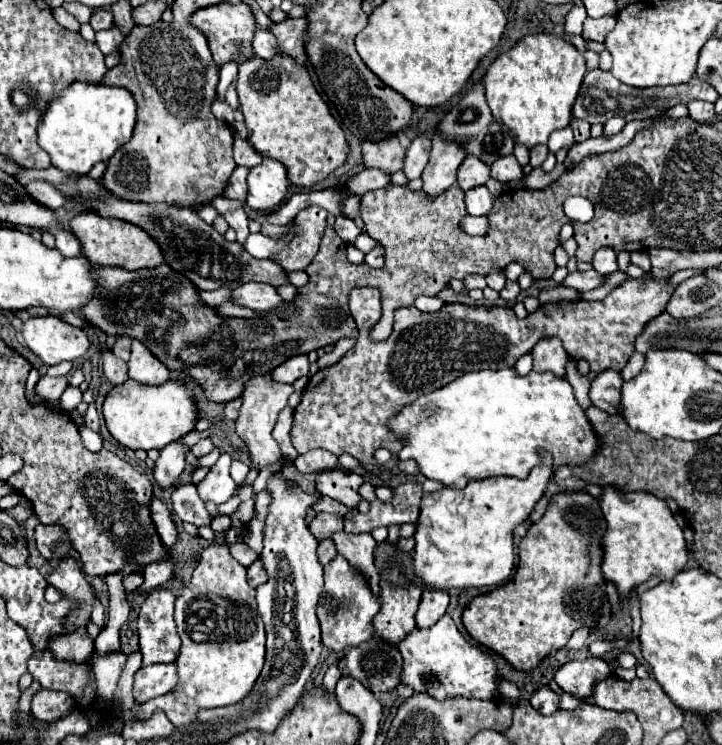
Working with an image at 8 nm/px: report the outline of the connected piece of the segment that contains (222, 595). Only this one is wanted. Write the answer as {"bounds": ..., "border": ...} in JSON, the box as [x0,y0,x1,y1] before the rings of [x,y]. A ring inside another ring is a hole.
{"bounds":[118,528,266,728],"border":[[[231,528],[224,544],[212,544],[202,552],[202,558],[192,574],[188,586],[180,588],[176,598],[176,624],[182,640],[180,654],[176,658],[178,684],[164,696],[138,706],[138,714],[120,710],[118,720],[144,722],[154,708],[162,708],[170,722],[180,728],[196,718],[200,708],[218,708],[240,702],[254,686],[266,652],[264,622],[254,608],[254,588],[246,582],[246,568],[234,560],[230,546],[242,542],[246,530]]]}

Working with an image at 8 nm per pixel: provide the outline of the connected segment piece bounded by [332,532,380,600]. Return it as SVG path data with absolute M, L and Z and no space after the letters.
M336 532L336 536L332 536L332 540L336 542L338 552L366 580L372 594L380 600L380 574L378 574L378 568L374 566L374 558L372 558L376 540L372 538L372 534Z

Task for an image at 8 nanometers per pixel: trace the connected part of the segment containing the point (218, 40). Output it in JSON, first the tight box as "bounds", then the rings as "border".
{"bounds":[192,2,256,66],"border":[[[222,2],[216,6],[202,8],[200,12],[196,12],[192,16],[192,22],[206,34],[216,66],[222,66],[226,62],[240,64],[242,60],[252,60],[256,56],[254,48],[252,48],[252,40],[254,40],[254,32],[256,32],[256,16],[250,10],[250,6],[246,6],[244,2],[234,4],[234,6],[228,2]]]}

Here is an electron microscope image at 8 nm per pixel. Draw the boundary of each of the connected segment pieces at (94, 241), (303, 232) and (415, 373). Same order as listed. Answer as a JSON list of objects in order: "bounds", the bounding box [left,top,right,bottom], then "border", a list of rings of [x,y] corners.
[{"bounds":[70,212,164,270],"border":[[[82,212],[70,220],[70,230],[80,238],[84,248],[84,256],[92,260],[92,264],[100,266],[118,266],[124,270],[142,270],[142,268],[156,268],[164,264],[164,254],[156,240],[140,226],[118,220],[118,218],[104,218],[96,212]]]},{"bounds":[274,208,328,272],"border":[[[304,208],[296,216],[296,224],[300,224],[300,236],[296,236],[290,248],[284,248],[280,256],[274,256],[274,260],[288,272],[306,270],[314,260],[320,240],[324,236],[326,216],[328,214],[324,214],[322,208]]]},{"bounds":[290,276,674,476],"border":[[[646,276],[646,278],[642,278],[642,280],[628,280],[628,282],[624,282],[622,286],[618,286],[616,290],[612,290],[612,292],[610,292],[604,300],[600,300],[600,302],[576,300],[576,302],[542,304],[536,312],[528,314],[526,318],[518,318],[518,316],[514,314],[514,310],[512,310],[512,308],[504,308],[504,306],[492,306],[492,308],[486,308],[486,306],[468,306],[468,304],[452,302],[452,304],[444,304],[438,312],[420,312],[418,308],[410,306],[410,308],[400,308],[400,310],[396,310],[396,316],[394,316],[394,330],[392,330],[390,338],[388,338],[388,340],[384,340],[384,342],[380,342],[380,344],[374,344],[374,342],[370,342],[368,332],[370,332],[370,328],[373,328],[381,317],[380,292],[377,288],[354,288],[354,290],[350,292],[350,310],[352,310],[352,316],[354,316],[354,320],[356,320],[356,324],[358,324],[358,330],[360,330],[358,340],[356,340],[356,346],[354,346],[352,350],[348,350],[348,352],[344,354],[344,358],[342,358],[340,362],[336,362],[334,366],[328,366],[328,368],[324,368],[324,370],[318,370],[318,372],[310,378],[310,382],[306,384],[306,388],[304,388],[304,392],[302,392],[302,402],[300,402],[300,404],[296,406],[296,410],[294,410],[294,426],[292,426],[292,432],[290,432],[290,436],[292,436],[292,444],[294,444],[294,448],[298,450],[298,454],[306,454],[306,452],[316,450],[316,448],[328,450],[328,452],[332,452],[332,454],[336,454],[336,456],[340,456],[340,454],[352,454],[354,458],[358,458],[358,460],[362,462],[362,466],[364,466],[364,470],[366,470],[368,474],[374,474],[374,476],[376,476],[376,474],[378,474],[378,466],[374,464],[374,452],[376,452],[378,448],[388,448],[390,452],[400,452],[400,450],[402,450],[402,446],[406,444],[400,436],[396,436],[396,434],[388,428],[388,422],[390,422],[394,416],[398,416],[398,414],[400,414],[406,406],[410,406],[416,398],[420,398],[422,394],[434,392],[434,390],[442,388],[444,384],[448,384],[448,382],[456,380],[458,376],[462,376],[462,374],[466,374],[466,372],[486,370],[486,368],[490,368],[490,370],[512,368],[520,356],[528,354],[528,352],[534,348],[534,344],[536,344],[538,340],[546,338],[546,336],[558,336],[558,338],[562,340],[562,344],[564,344],[566,352],[570,354],[570,358],[574,358],[576,362],[578,362],[578,360],[586,360],[586,362],[590,364],[590,370],[594,370],[596,374],[600,374],[600,372],[604,372],[604,370],[616,370],[616,372],[620,372],[620,370],[626,366],[626,362],[630,360],[630,356],[634,354],[634,342],[636,342],[636,338],[644,332],[646,322],[648,322],[648,320],[652,320],[652,318],[656,318],[660,312],[664,312],[664,308],[666,308],[666,304],[668,304],[668,300],[670,300],[670,296],[672,296],[672,290],[674,290],[674,288],[670,288],[670,286],[666,284],[666,280],[662,280],[662,282],[654,282],[650,276]]]}]

